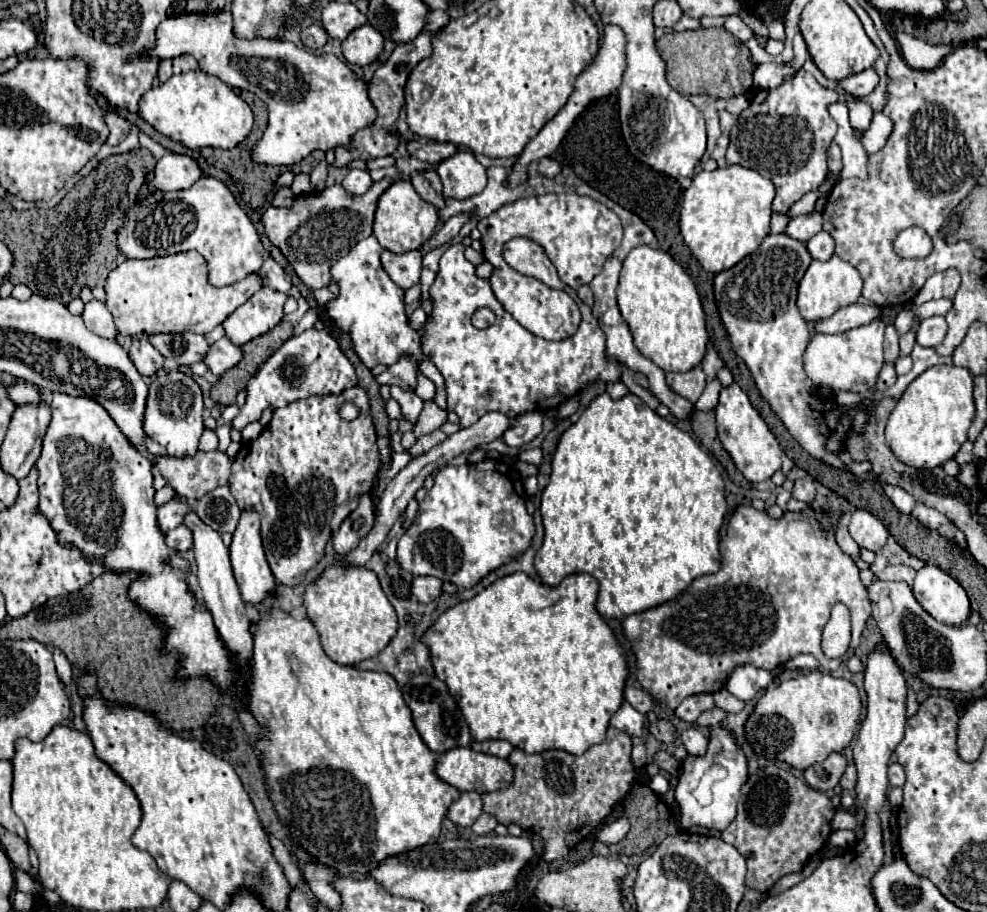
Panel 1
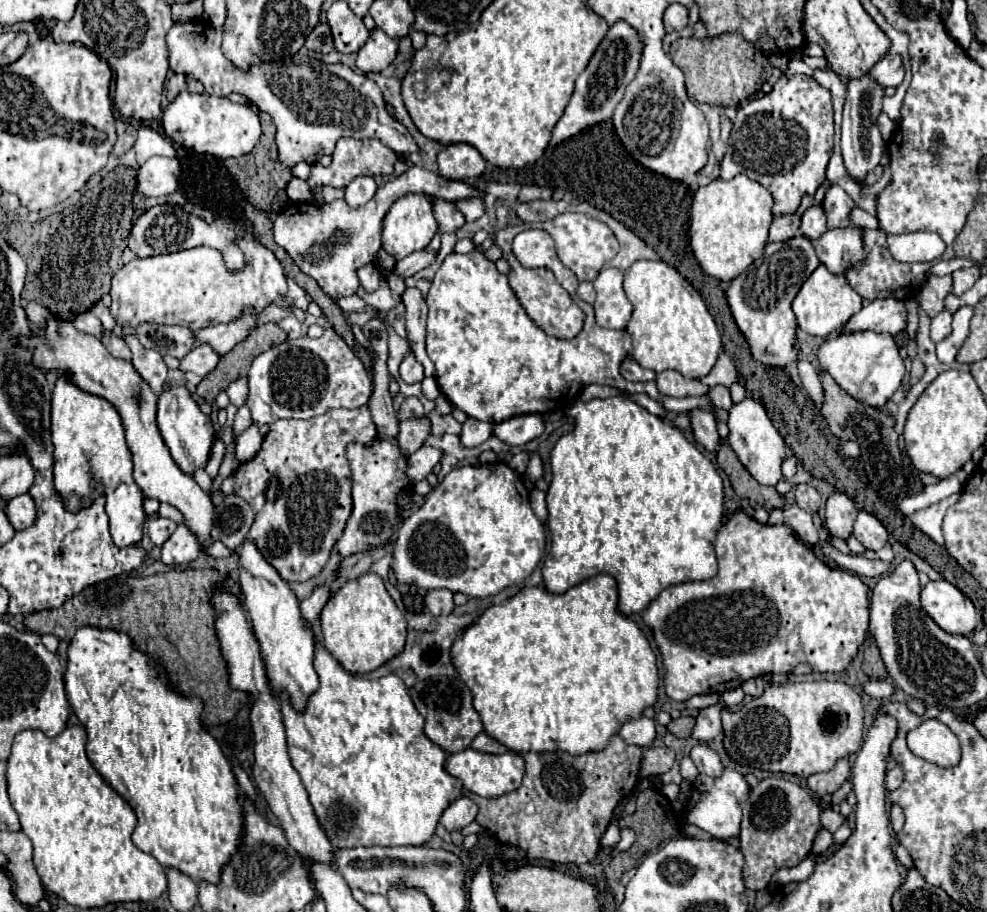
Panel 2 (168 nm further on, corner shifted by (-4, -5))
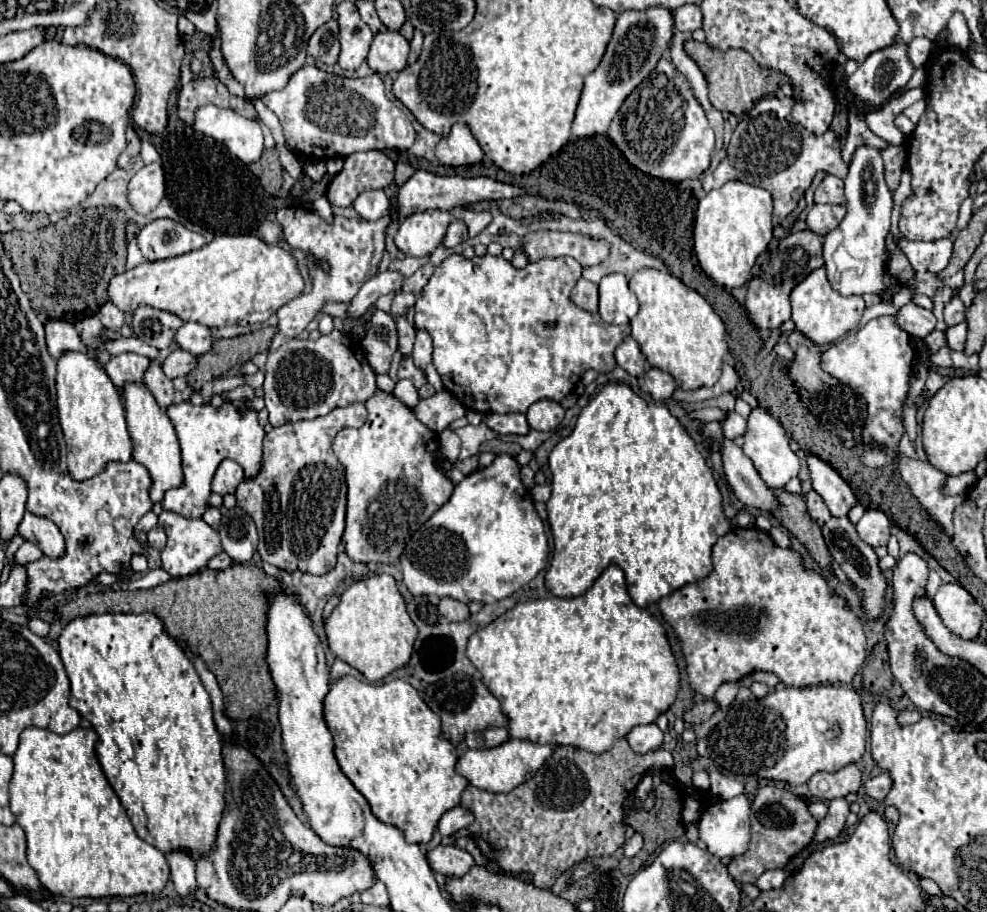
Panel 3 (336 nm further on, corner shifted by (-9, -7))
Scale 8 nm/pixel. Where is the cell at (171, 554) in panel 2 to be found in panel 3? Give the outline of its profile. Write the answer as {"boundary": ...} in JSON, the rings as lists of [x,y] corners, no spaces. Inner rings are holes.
{"boundary":[[[163,511],[159,515],[159,525],[167,533],[167,545],[161,551],[161,567],[167,573],[171,573],[173,577],[187,577],[187,575],[201,571],[213,555],[223,551],[217,531],[213,527],[209,527],[203,519],[187,519],[177,513]]]}

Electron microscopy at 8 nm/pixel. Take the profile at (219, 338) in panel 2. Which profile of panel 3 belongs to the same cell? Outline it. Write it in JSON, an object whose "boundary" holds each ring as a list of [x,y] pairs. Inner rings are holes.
{"boundary":[[[183,323],[183,327],[177,331],[177,345],[193,355],[207,353],[213,347],[213,341],[217,341],[207,325],[201,323]]]}

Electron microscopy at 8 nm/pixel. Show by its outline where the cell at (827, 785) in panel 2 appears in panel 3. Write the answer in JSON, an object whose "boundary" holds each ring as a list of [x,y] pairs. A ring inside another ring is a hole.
{"boundary":[[[849,763],[835,773],[815,773],[807,785],[815,797],[831,801],[857,791],[861,785],[861,771],[855,763]]]}

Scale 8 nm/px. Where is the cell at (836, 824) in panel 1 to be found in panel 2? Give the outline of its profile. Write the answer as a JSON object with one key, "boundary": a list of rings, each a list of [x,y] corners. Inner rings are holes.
{"boundary":[[[824,809],[822,815],[820,815],[820,821],[822,821],[824,829],[828,829],[830,833],[834,833],[842,825],[844,817],[838,811],[834,811],[834,809]]]}

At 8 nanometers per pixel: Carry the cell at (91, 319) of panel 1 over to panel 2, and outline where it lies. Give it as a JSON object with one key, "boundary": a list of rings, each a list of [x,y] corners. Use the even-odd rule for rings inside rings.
{"boundary":[[[106,333],[102,337],[102,343],[104,347],[108,349],[108,353],[116,359],[124,359],[124,361],[130,361],[132,359],[132,353],[128,349],[128,345],[124,343],[124,339],[120,339],[116,333]]]}

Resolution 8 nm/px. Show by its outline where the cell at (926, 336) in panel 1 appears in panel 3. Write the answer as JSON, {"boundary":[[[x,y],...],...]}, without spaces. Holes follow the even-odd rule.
{"boundary":[[[953,297],[953,299],[949,301],[949,305],[945,307],[943,317],[945,317],[945,325],[947,325],[947,327],[959,325],[961,321],[965,321],[965,305],[961,303],[959,297]]]}

